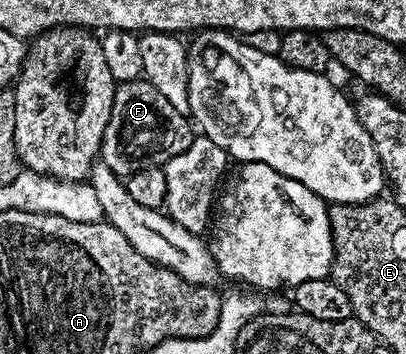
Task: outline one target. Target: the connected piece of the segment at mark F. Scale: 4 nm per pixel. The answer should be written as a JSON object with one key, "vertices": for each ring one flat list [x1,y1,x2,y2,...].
{"vertices":[[119,82,114,87,112,116,104,132,100,162,114,174,129,176,146,167,157,167,163,160,189,148,192,141,192,122,185,113,177,111,152,83]]}

